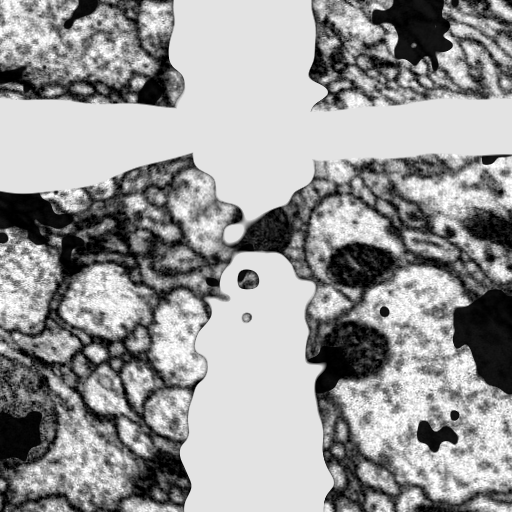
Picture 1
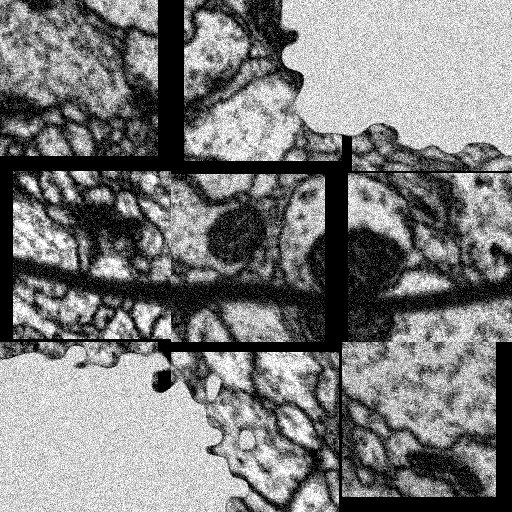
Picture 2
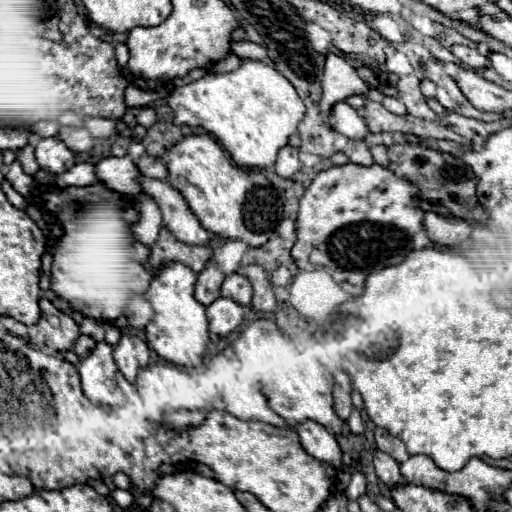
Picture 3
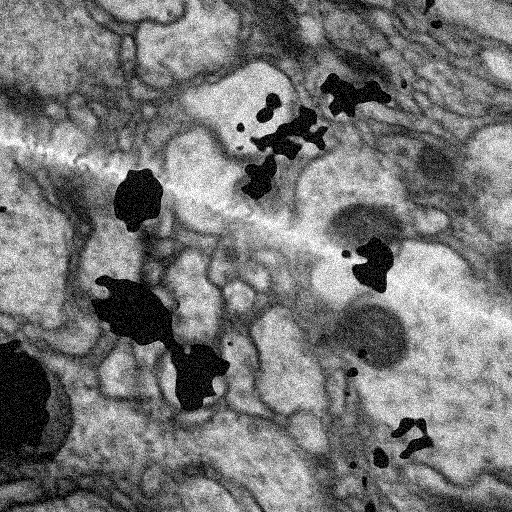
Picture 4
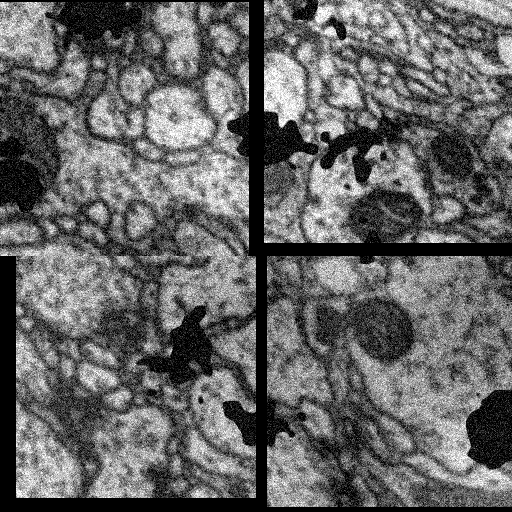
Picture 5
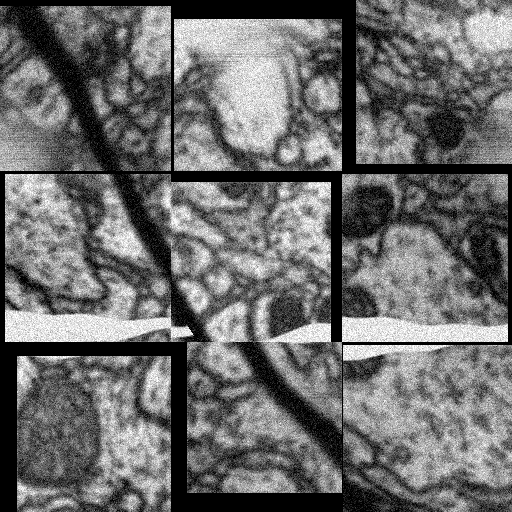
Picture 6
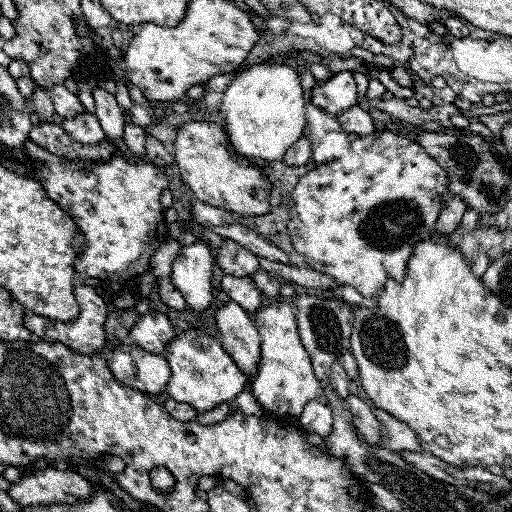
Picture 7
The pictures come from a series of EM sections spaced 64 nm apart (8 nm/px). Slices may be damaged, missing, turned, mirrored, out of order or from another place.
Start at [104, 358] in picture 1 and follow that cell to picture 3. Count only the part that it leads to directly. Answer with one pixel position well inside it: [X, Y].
[94, 329]

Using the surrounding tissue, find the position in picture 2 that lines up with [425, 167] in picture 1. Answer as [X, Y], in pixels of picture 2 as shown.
[437, 162]

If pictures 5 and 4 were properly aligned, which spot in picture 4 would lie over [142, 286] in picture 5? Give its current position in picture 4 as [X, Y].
[119, 42]

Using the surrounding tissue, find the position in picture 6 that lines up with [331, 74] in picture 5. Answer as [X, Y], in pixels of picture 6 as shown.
[313, 77]

